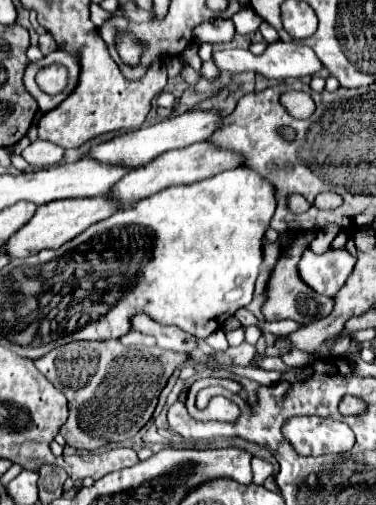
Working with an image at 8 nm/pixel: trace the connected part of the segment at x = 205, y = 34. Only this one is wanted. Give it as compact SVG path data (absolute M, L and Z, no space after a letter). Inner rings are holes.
M215 19L215 21L205 21L193 31L195 41L201 43L229 43L235 35L235 27L231 19Z

